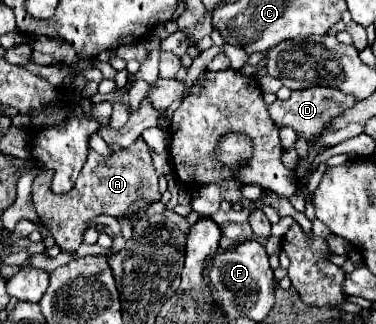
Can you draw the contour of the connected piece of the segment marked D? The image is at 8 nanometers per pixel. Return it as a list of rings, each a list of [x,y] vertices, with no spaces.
[[[312,86],[312,88],[304,88],[304,90],[296,90],[292,92],[292,96],[288,100],[276,100],[272,106],[268,106],[268,114],[274,120],[274,124],[278,128],[282,126],[290,126],[298,132],[298,136],[306,138],[308,142],[316,142],[318,138],[322,138],[324,134],[330,132],[330,122],[336,116],[342,116],[346,110],[354,108],[358,100],[354,100],[354,96],[350,94],[342,94],[336,88],[328,88],[328,86]]]

